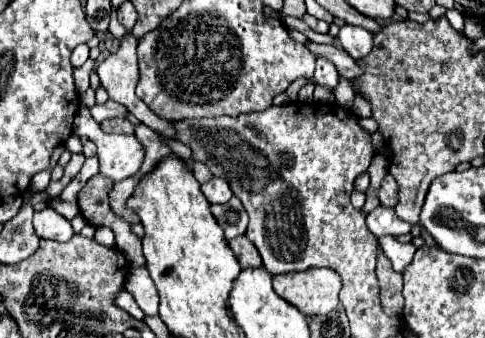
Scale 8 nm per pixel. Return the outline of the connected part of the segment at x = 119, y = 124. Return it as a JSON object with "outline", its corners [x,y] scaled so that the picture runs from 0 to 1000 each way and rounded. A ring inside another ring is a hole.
{"outline":[[[241,349],[241,355],[221,355],[221,361],[208,361],[208,385],[221,391],[221,396],[274,396],[278,373],[270,361],[258,361],[254,349]]]}

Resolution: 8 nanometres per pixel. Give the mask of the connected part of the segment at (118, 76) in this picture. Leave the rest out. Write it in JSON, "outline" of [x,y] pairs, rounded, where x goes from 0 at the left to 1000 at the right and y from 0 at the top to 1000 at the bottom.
{"outline":[[[262,95],[262,101],[245,118],[241,154],[225,160],[225,166],[200,195],[204,237],[208,237],[208,249],[216,254],[216,266],[225,272],[225,290],[237,296],[237,302],[245,302],[245,308],[254,308],[291,367],[307,373],[311,385],[320,385],[324,396],[332,396],[332,402],[340,402],[340,408],[365,414],[365,385],[361,385],[357,361],[328,349],[328,343],[324,343],[320,331],[311,331],[311,320],[307,320],[295,296],[287,296],[282,278],[278,278],[278,254],[282,254],[282,243],[287,243],[287,201],[282,201],[282,154],[278,154],[278,142],[282,142],[282,112],[278,112],[270,95]]]}

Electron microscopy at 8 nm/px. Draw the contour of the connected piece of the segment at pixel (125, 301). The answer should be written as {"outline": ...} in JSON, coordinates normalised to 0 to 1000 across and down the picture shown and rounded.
{"outline":[[[254,858],[254,864],[245,870],[241,899],[245,899],[245,905],[258,917],[258,923],[266,923],[274,941],[282,941],[282,947],[295,947],[295,941],[299,941],[295,917],[282,905],[282,893],[274,888],[274,876],[270,876],[262,858]]]}

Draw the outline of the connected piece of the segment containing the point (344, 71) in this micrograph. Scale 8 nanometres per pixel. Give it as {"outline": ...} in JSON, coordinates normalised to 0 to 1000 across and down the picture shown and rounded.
{"outline":[[[633,124],[633,142],[637,142],[641,160],[649,160],[649,166],[666,166],[666,172],[682,178],[682,183],[691,189],[695,213],[699,213],[707,231],[736,237],[736,231],[748,219],[748,201],[744,201],[724,166],[715,166],[715,154],[707,154],[707,142],[699,142],[699,136],[670,136],[670,130]]]}

